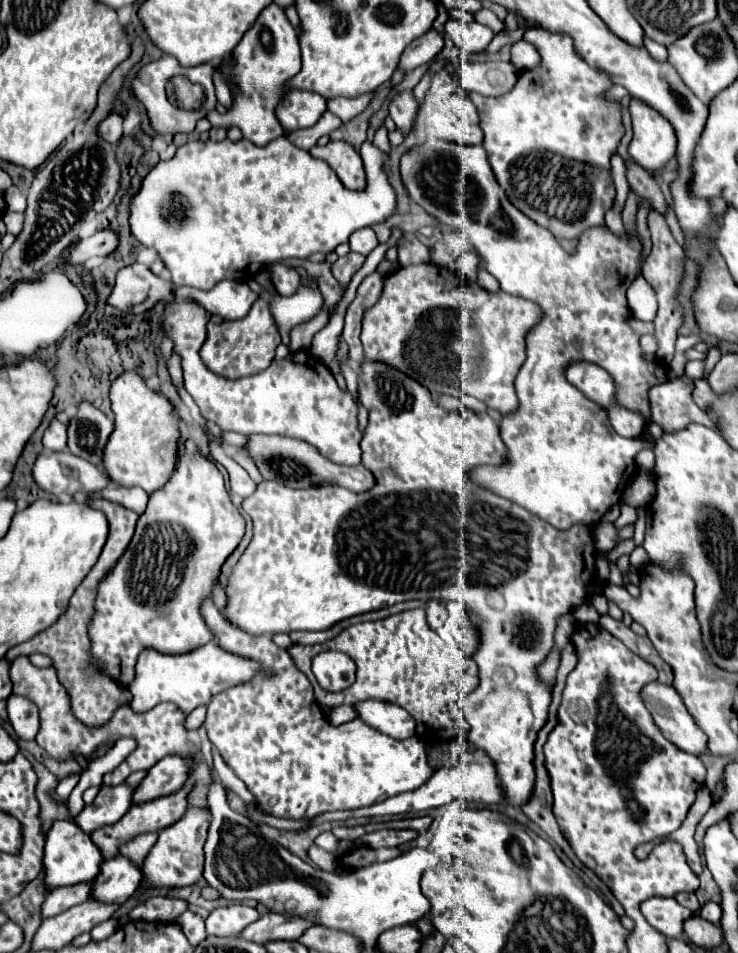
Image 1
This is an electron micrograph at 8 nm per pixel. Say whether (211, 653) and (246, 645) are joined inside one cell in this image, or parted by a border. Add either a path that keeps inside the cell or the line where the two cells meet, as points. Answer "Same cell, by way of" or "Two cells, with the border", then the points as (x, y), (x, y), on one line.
Two cells, with the border (263, 668), (259, 660), (243, 657), (241, 654), (231, 653), (230, 651), (223, 649), (214, 640)

